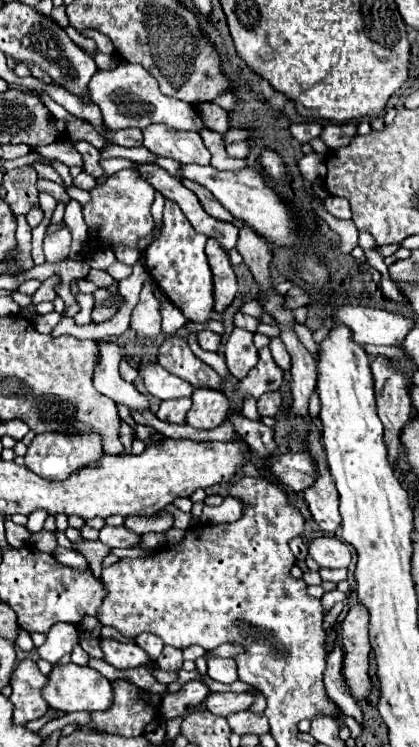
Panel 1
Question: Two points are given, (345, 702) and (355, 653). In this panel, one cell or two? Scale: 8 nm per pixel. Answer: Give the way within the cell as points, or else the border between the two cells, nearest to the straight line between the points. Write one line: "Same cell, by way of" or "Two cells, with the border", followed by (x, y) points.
Two cells, with the border (337, 644), (341, 646), (344, 650), (343, 672), (345, 682), (347, 682), (347, 684), (349, 685), (352, 697), (355, 700)

